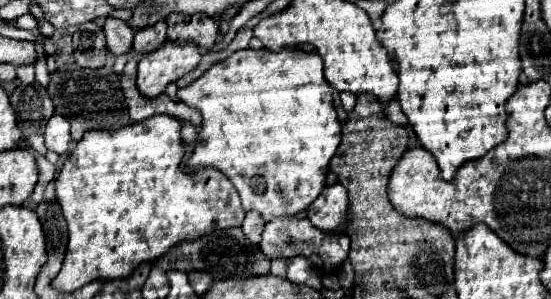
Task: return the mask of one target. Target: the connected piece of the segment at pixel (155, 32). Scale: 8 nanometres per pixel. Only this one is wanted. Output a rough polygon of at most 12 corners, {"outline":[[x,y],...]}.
{"outline":[[166,21],[134,33],[134,51],[150,53],[166,41]]}

